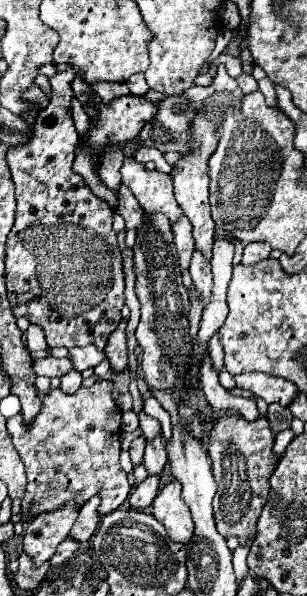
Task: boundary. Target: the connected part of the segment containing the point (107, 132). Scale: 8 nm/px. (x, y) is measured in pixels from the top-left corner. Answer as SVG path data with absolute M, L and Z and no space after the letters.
M133 94L115 98L115 100L109 102L109 104L103 104L103 102L101 102L101 104L95 104L99 116L97 116L95 120L91 120L89 132L81 138L81 144L79 144L77 150L75 150L73 170L75 170L79 176L83 176L85 184L91 188L91 192L95 192L95 196L99 196L101 200L105 200L113 210L117 210L117 194L115 194L111 188L107 188L107 186L101 182L99 174L97 174L99 156L101 156L101 152L109 146L109 142L111 142L111 146L113 146L113 144L123 146L123 144L127 144L129 140L133 140L133 138L141 132L141 128L151 120L151 116L155 116L155 106L157 106L155 102L147 102L147 100L143 100L143 98L139 98L139 96L133 96Z

